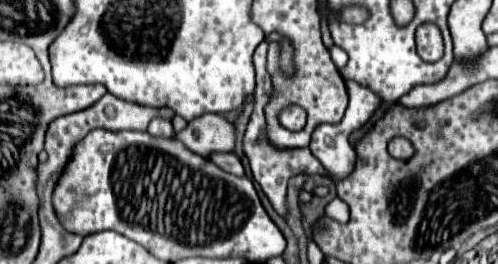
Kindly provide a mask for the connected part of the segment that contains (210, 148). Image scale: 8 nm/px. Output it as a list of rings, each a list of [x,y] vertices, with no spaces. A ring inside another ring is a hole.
[[[203,114],[191,120],[175,138],[201,156],[211,152],[231,152],[235,146],[233,124],[219,114]]]

